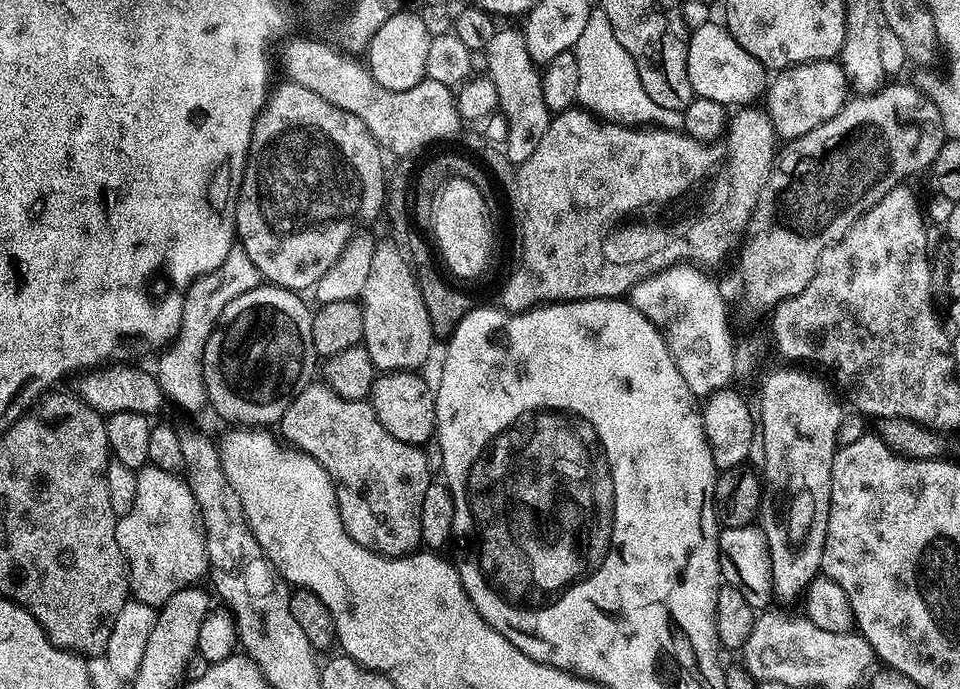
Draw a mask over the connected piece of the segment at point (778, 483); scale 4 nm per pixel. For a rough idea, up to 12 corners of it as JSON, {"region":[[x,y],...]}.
{"region":[[784,366],[760,390],[758,526],[772,594],[821,575],[836,430],[824,381]]}

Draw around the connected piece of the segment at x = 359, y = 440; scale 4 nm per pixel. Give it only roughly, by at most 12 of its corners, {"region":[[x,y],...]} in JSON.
{"region":[[313,382],[278,422],[336,488],[348,537],[421,547],[425,449]]}

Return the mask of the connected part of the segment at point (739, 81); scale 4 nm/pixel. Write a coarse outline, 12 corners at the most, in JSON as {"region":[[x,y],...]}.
{"region":[[723,23],[691,29],[693,93],[748,106],[766,69]]}

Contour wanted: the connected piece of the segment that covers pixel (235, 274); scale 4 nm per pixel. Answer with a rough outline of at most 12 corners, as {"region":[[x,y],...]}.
{"region":[[243,250],[189,285],[154,375],[188,412],[208,404],[204,347],[222,310],[259,288]]}

